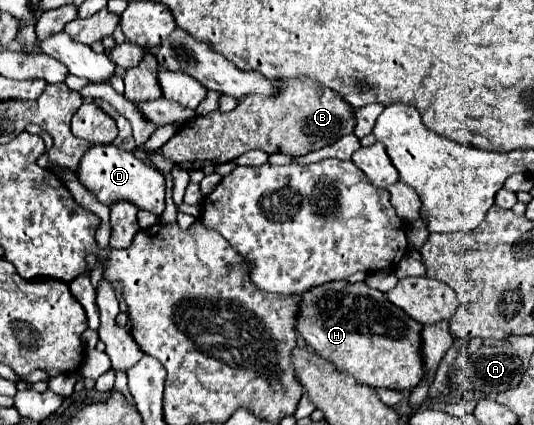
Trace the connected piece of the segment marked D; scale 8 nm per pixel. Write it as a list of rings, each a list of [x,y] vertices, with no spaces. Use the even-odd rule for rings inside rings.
[[[96,145],[86,151],[80,163],[80,181],[104,205],[124,199],[134,203],[138,209],[146,209],[154,215],[160,215],[166,209],[164,175],[156,167],[138,159],[132,151],[120,149],[116,145]]]

